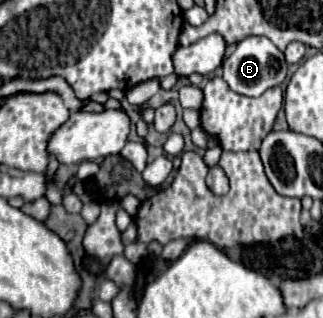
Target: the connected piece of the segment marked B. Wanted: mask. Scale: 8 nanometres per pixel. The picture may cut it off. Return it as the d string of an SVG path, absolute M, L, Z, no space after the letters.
M248 36L236 46L236 50L228 56L222 68L224 68L224 80L234 92L242 96L262 96L268 88L282 84L282 80L286 78L288 64L284 60L284 54L268 38Z

